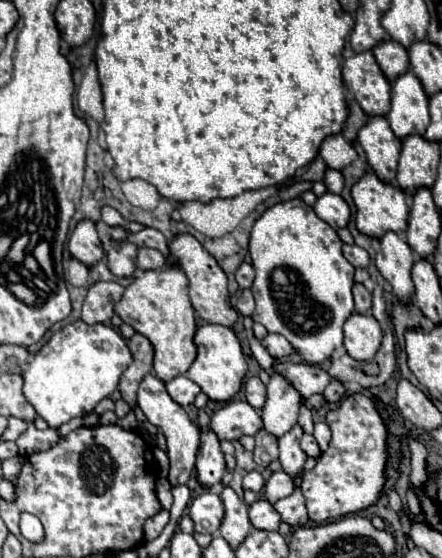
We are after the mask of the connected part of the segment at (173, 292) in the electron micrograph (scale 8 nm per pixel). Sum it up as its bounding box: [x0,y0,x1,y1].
[114,268,196,382]

